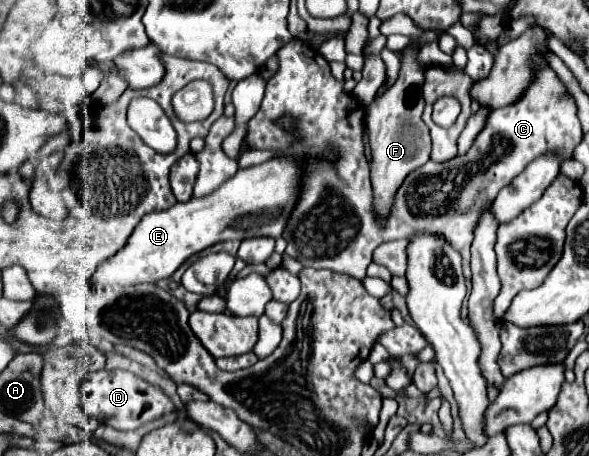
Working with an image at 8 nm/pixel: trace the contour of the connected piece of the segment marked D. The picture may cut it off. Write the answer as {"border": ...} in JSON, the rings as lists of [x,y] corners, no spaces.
{"border":[[[101,369],[101,371],[87,373],[81,383],[81,401],[87,415],[115,429],[137,429],[143,423],[149,423],[169,411],[175,411],[173,401],[165,393],[161,393],[155,385],[123,369],[115,369],[115,371]]]}

